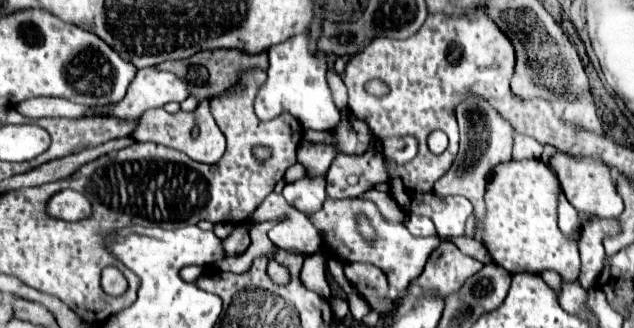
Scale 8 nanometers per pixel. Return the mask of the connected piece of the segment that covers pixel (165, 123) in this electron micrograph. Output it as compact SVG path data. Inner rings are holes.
M208 98L198 106L196 112L188 112L188 114L186 112L168 114L162 108L146 110L142 114L142 118L138 120L136 140L138 142L158 142L158 144L176 148L176 150L184 152L186 156L190 156L192 160L204 162L204 164L216 164L226 150L226 138L222 138L222 132L208 110ZM194 126L198 126L198 134L192 134Z

